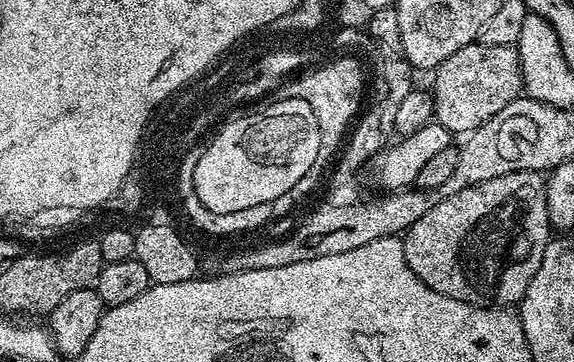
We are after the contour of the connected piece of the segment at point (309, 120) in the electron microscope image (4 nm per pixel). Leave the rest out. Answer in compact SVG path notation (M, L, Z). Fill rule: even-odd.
M280 97L261 113L238 116L225 120L211 134L212 142L200 149L201 158L194 167L191 192L219 214L271 204L278 195L286 195L318 159L320 132L310 103L297 97Z

